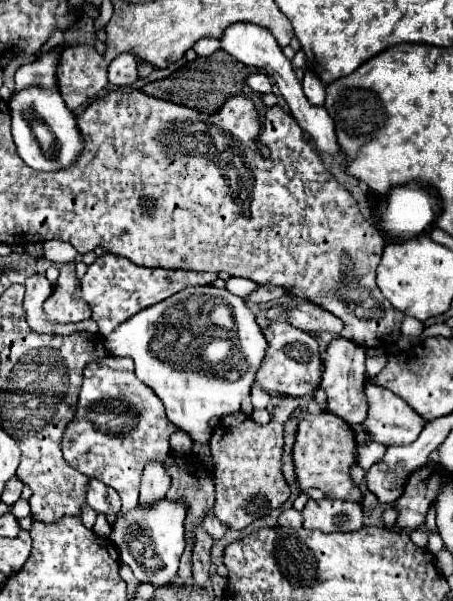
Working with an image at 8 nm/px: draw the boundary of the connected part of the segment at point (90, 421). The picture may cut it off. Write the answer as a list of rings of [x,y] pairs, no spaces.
[[[108,356],[86,366],[78,396],[76,416],[70,420],[62,452],[64,460],[78,472],[102,480],[122,498],[122,512],[132,512],[138,504],[138,488],[148,462],[164,462],[170,452],[170,436],[178,428],[166,418],[164,404],[156,392],[140,382],[130,358]]]

